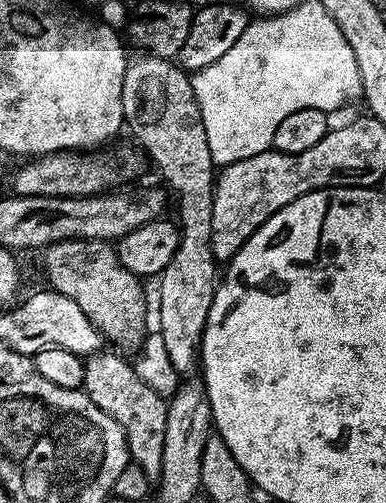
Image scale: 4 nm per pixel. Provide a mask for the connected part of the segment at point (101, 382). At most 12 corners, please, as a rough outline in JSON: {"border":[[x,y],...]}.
{"border":[[120,353],[84,359],[85,394],[161,477],[169,403]]}

